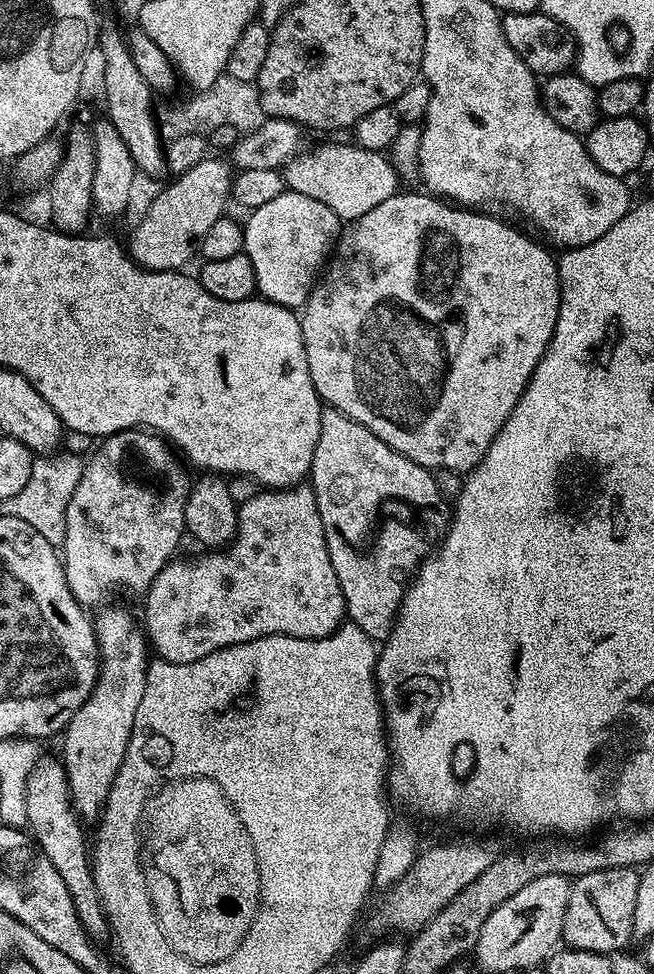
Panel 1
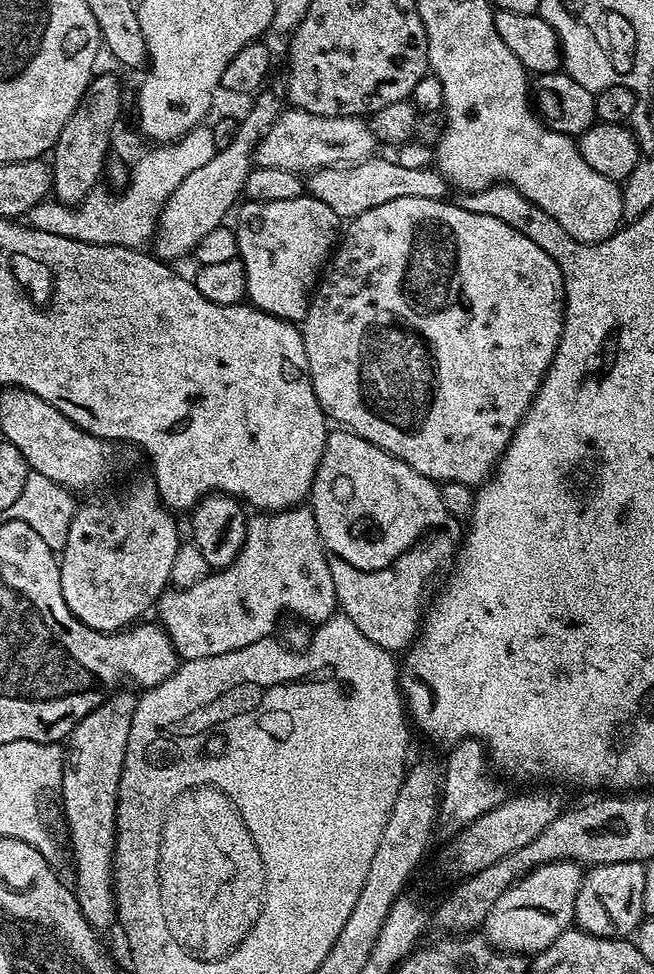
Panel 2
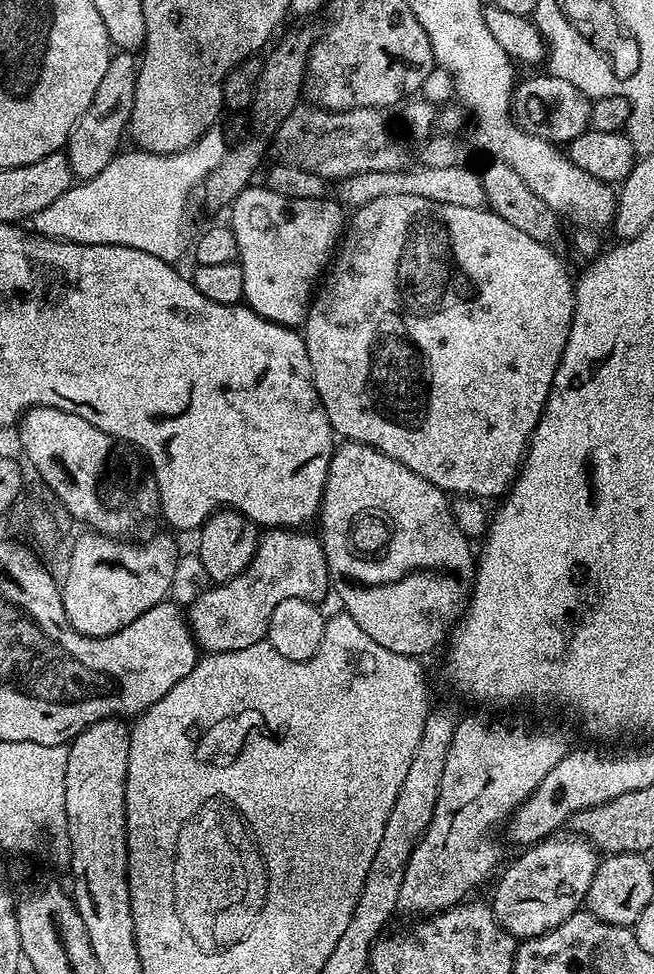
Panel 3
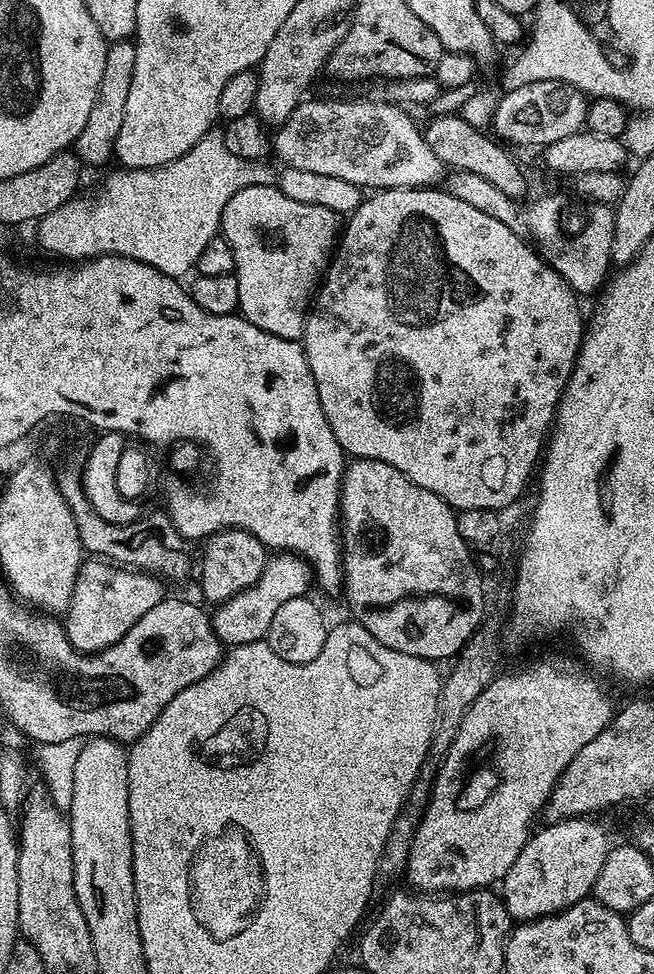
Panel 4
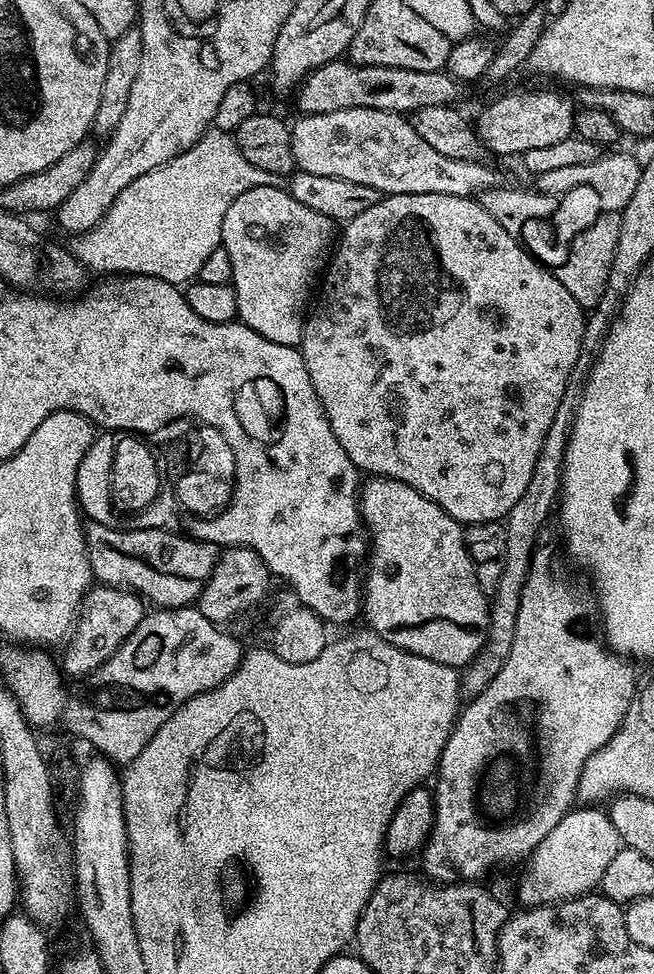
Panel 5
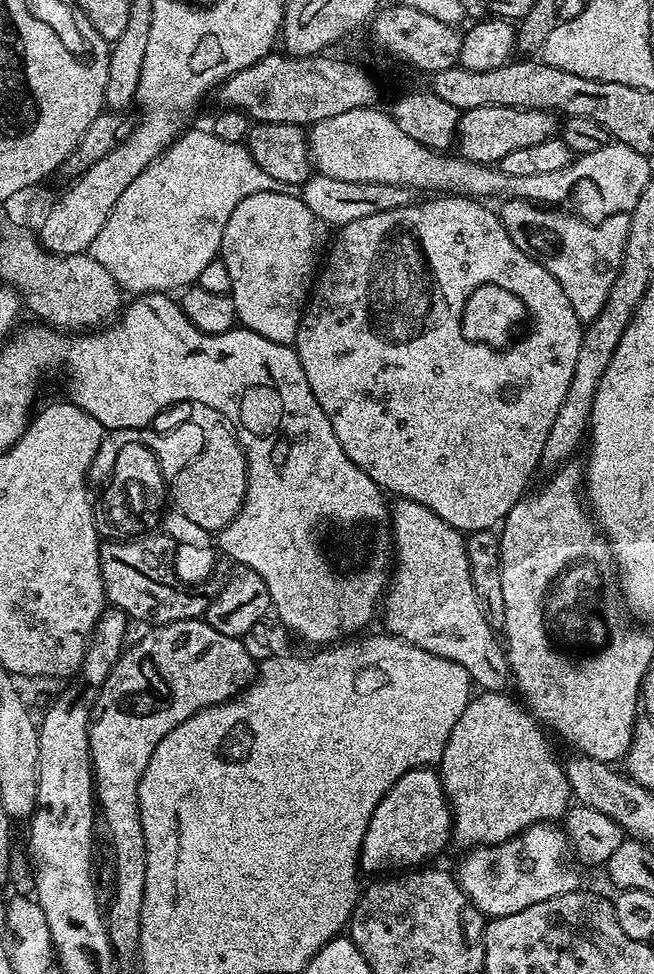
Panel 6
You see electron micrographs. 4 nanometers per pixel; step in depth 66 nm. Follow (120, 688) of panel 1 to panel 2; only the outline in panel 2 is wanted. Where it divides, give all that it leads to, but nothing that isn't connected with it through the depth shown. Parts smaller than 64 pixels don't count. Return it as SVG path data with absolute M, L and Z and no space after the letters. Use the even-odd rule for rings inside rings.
M117 690L102 702L68 736L64 754L64 773L58 789L60 800L64 803L64 820L68 823L68 836L72 839L70 860L76 863L76 884L74 891L76 901L92 927L105 930L117 923L116 891L112 885L112 866L116 858L116 807L118 806L118 790L122 778L122 766L126 762L126 746L130 742L130 726L132 715L136 709L137 693Z

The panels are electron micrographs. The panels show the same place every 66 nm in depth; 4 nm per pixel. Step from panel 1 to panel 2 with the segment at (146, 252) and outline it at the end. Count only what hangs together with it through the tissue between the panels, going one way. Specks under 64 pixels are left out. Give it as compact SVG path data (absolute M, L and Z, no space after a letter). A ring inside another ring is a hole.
M264 90L255 97L256 100L248 108L244 121L239 121L234 142L230 146L216 149L214 158L206 162L206 166L198 166L194 174L182 178L182 186L174 190L174 194L165 202L164 209L160 211L160 221L156 223L156 235L154 256L160 262L176 262L183 256L191 257L195 253L198 242L209 230L221 227L228 216L228 211L237 207L241 199L246 178L254 167L254 153L258 142L274 126L274 122L280 117L282 105L274 93Z

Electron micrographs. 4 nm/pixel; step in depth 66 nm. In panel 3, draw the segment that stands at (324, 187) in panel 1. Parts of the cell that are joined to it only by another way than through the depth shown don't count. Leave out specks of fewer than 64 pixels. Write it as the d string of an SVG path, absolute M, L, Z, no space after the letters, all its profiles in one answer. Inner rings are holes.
M460 164L454 166L419 166L399 172L363 172L343 177L339 181L338 199L349 209L361 208L374 198L386 198L390 194L414 194L418 198L430 198L434 202L446 202L450 206L466 206L467 208L483 208L488 203L484 184L480 181L480 172L464 168Z

